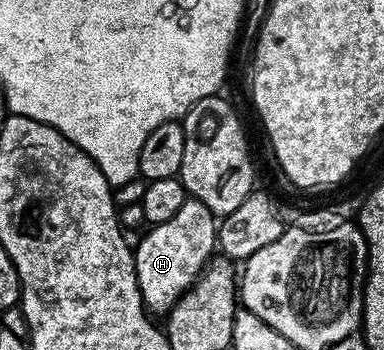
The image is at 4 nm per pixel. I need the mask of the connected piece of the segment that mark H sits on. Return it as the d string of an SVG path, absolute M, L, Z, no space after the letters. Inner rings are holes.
M186 197L179 212L175 212L171 220L163 220L163 224L148 227L149 231L142 236L141 243L136 243L133 259L141 298L150 315L168 315L169 309L181 299L181 295L192 288L201 271L214 257L218 225L218 219L209 211L207 204Z

